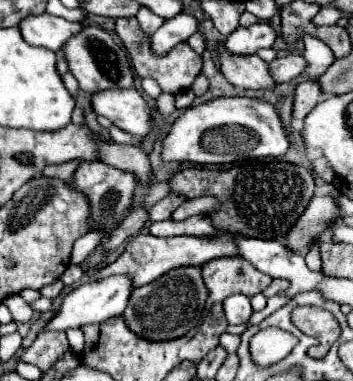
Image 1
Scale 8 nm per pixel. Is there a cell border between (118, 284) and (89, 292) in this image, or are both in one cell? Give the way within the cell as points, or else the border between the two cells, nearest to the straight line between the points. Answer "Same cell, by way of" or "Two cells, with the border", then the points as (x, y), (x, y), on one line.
Same cell, by way of (103, 289)

